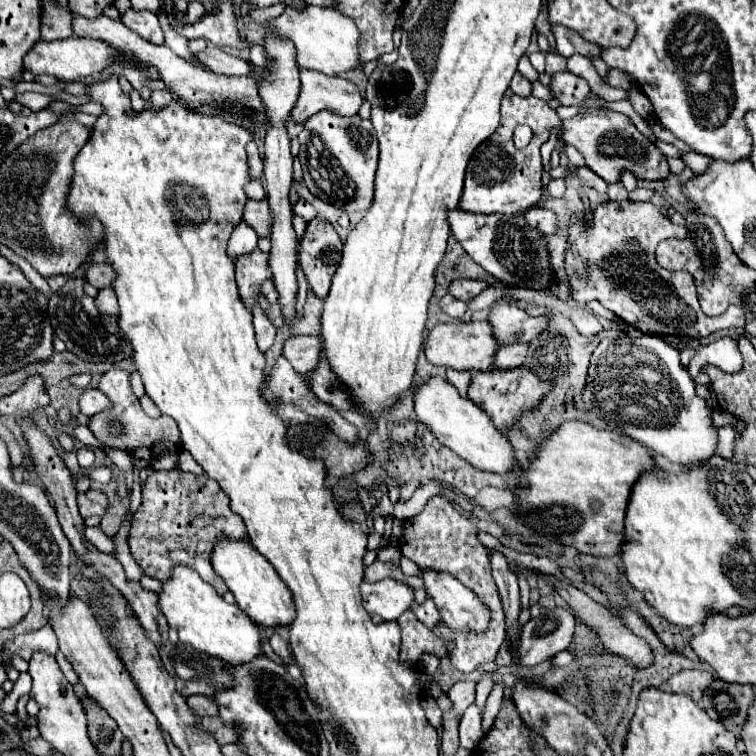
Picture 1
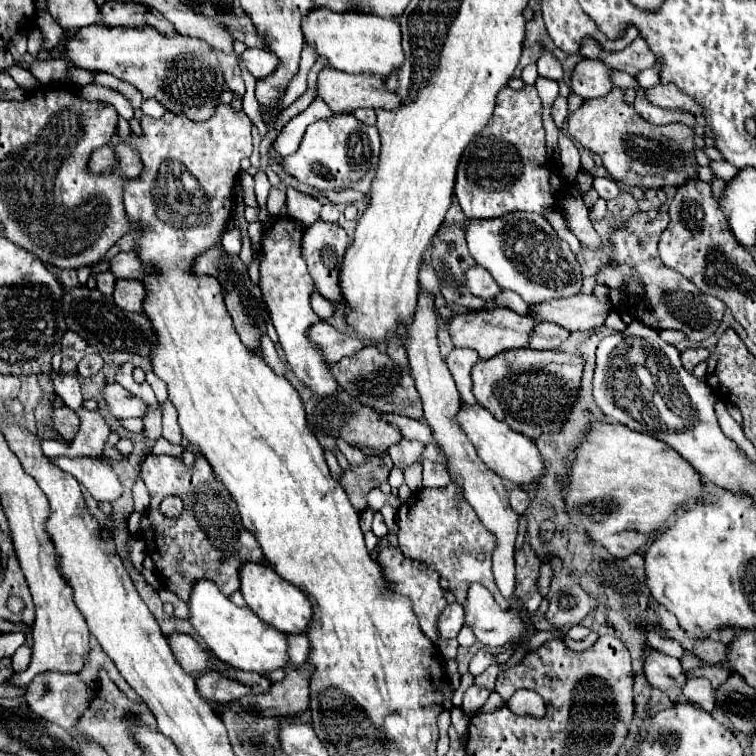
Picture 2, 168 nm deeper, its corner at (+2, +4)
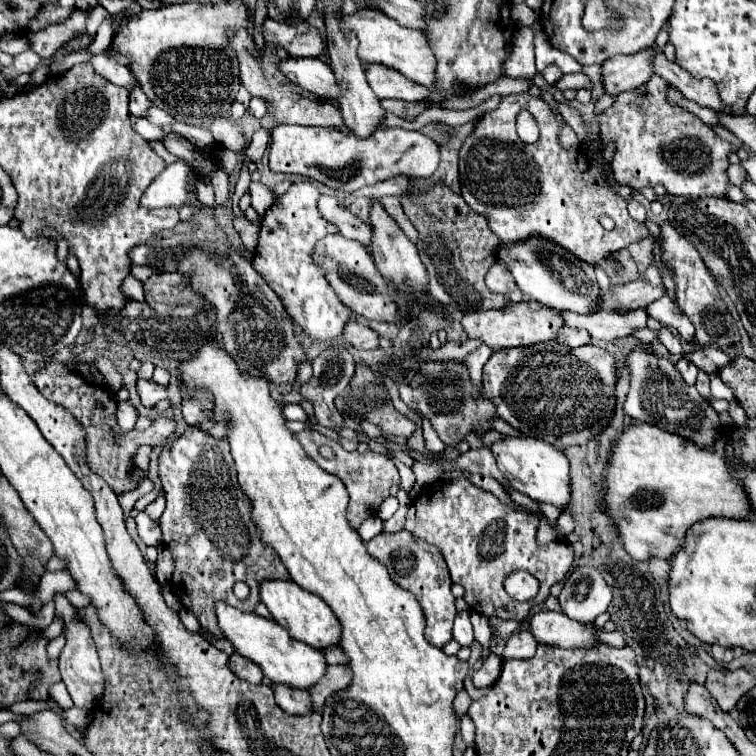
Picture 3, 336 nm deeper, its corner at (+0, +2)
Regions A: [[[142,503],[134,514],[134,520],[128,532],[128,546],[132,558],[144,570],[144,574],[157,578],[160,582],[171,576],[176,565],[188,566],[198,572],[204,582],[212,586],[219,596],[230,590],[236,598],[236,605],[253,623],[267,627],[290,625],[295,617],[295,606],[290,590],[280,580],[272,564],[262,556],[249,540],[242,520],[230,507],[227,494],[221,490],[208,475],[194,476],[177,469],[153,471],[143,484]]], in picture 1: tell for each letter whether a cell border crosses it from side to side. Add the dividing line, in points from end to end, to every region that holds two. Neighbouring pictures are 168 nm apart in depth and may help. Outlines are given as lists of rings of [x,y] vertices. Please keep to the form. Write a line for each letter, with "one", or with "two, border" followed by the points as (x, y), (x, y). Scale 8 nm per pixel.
A: two, border (246, 539), (243, 536), (219, 535), (212, 542), (209, 555), (211, 567), (228, 590)

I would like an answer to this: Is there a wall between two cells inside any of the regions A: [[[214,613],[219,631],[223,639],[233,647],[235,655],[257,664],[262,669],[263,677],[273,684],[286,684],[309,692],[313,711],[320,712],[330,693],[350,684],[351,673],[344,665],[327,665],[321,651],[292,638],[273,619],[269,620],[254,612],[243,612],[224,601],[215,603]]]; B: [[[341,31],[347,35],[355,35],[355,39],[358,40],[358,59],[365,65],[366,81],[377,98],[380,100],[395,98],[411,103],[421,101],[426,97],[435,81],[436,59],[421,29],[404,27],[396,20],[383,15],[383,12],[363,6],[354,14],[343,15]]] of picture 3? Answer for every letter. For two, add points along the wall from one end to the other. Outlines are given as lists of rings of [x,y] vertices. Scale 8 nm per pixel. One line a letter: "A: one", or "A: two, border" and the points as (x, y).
A: two, border (327, 665), (325, 672), (320, 678), (306, 690)
B: two, border (365, 65), (367, 63), (380, 63), (383, 66), (391, 67), (408, 80), (428, 88)

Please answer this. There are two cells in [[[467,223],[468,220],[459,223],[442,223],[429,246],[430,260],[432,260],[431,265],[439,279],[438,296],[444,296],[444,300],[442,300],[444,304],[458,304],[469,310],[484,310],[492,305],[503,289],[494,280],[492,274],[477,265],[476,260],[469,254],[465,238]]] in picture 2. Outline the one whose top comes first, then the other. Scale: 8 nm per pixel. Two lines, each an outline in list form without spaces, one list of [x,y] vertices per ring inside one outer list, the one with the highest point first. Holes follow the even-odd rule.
[[[468,220],[459,223],[442,223],[429,246],[431,265],[439,279],[438,296],[444,296],[444,304],[458,304],[469,310],[484,310],[489,307],[485,298],[476,297],[465,287],[466,271],[477,265],[476,260],[469,254],[468,243],[465,238],[465,227]]]
[[[479,265],[466,271],[465,287],[469,288],[469,291],[476,297],[485,298],[489,305],[492,305],[503,290],[494,280],[492,274],[489,274],[488,270]]]

